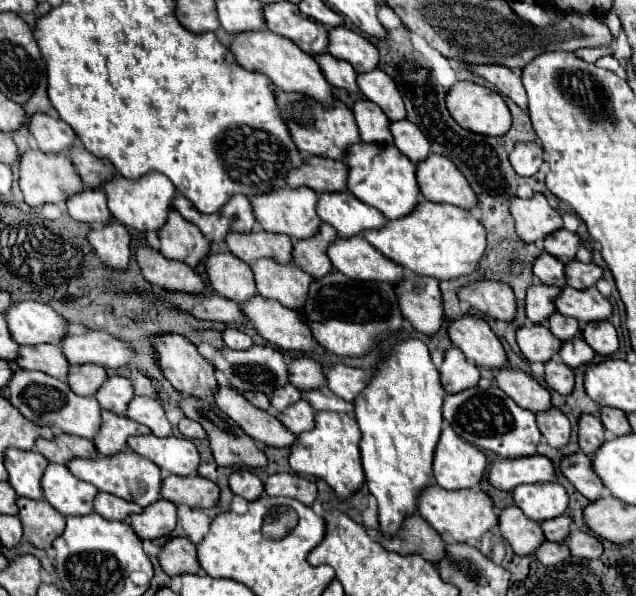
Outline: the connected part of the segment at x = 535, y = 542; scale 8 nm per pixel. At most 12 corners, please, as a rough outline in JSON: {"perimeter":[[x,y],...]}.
{"perimeter":[[517,506],[501,512],[499,528],[517,556],[545,542],[541,526]]}

